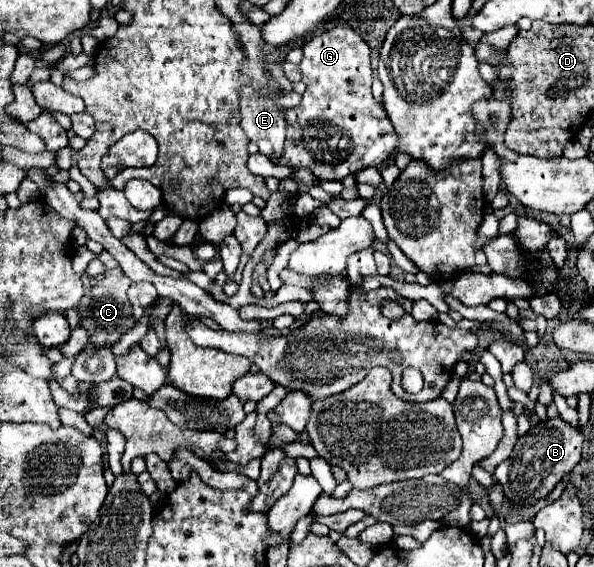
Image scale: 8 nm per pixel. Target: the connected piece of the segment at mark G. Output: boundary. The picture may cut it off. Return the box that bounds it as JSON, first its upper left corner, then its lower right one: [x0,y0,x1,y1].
[274,28,398,180]

